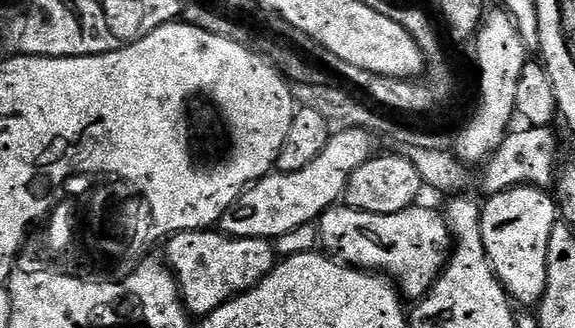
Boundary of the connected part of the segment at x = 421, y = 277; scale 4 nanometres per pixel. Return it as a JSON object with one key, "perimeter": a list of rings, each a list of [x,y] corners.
{"perimeter":[[[418,203],[412,209],[379,215],[338,204],[319,218],[321,241],[326,245],[324,248],[344,264],[363,270],[372,267],[376,272],[396,279],[406,298],[420,299],[441,278],[449,254],[453,252],[453,237],[449,234],[444,212],[437,210],[436,213],[433,209],[424,209],[423,205]]]}

